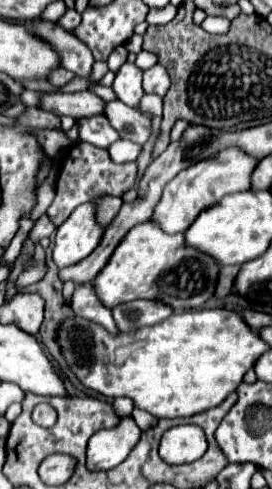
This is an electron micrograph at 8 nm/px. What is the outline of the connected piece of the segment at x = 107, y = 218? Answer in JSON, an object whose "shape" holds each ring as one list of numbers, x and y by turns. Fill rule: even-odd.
{"shape":[[103,195,93,197,91,205,95,205,95,219,99,221,99,225,103,225,103,229,107,229,107,225,111,225,111,221,115,219,115,213,119,213,123,199,115,195]]}

